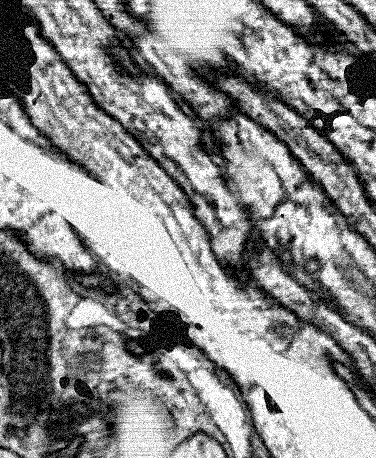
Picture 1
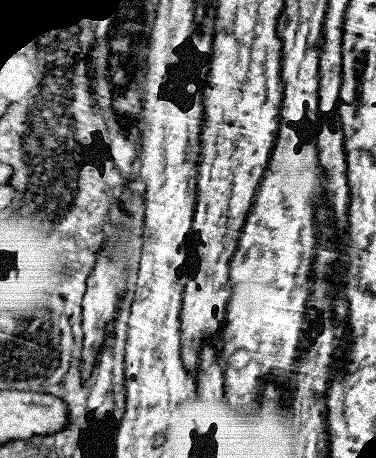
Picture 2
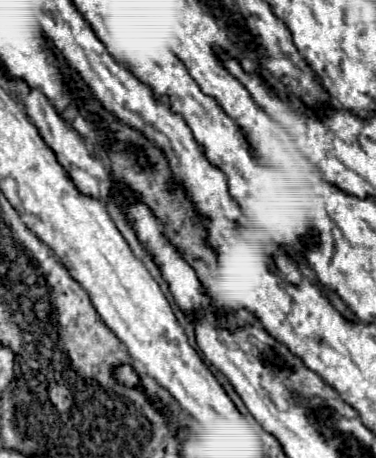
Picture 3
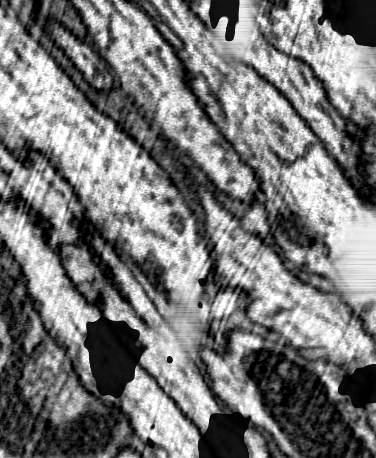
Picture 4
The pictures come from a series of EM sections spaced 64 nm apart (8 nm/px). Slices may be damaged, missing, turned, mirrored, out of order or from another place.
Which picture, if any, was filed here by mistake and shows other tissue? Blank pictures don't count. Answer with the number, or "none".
none

